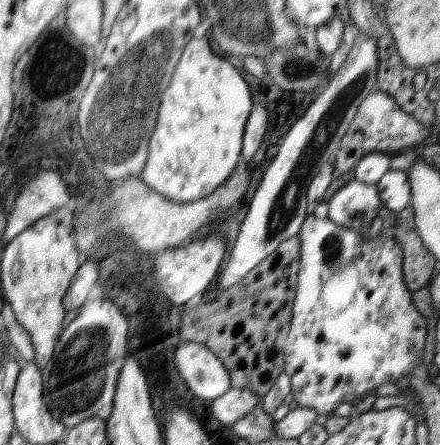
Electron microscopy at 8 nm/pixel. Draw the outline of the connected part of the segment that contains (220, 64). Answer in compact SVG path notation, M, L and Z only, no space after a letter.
M208 36L192 38L180 56L169 87L163 93L159 118L148 144L147 160L140 178L155 192L179 204L209 196L239 164L244 130L253 105L247 82L227 58L214 51Z

